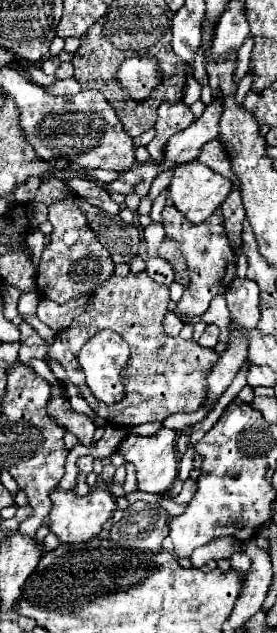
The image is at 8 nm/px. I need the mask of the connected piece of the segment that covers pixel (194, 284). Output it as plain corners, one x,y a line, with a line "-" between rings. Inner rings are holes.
167,205
163,209
163,227
165,227
167,237
177,241
177,245
181,249
181,257
185,257
185,265
187,265
187,273
189,273
189,287
185,289
181,301
177,303
175,313
179,317
203,315
207,311
211,299
217,295
223,295
225,289
229,287
229,283
237,277
235,255
229,245
229,239
225,237
221,209
217,209
201,225
191,225
181,213
177,213
177,209
173,209
173,205

